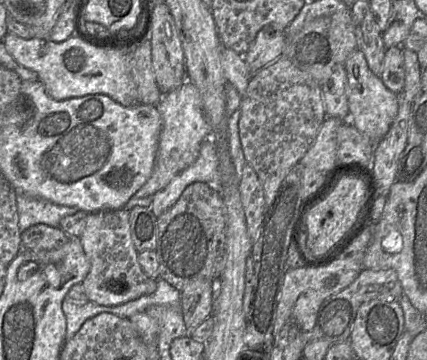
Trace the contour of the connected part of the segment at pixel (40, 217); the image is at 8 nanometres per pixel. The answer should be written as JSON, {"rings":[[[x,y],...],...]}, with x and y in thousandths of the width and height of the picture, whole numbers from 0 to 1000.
{"rings":[[[40,536],[44,633],[56,642],[84,622],[138,631],[143,608],[183,586],[178,575],[136,569],[117,558]]]}

